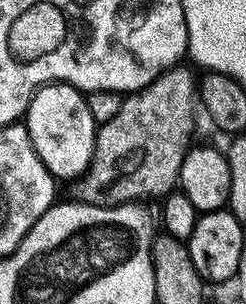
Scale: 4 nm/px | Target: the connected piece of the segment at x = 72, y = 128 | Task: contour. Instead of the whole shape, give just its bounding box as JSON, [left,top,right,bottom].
[23,85,99,179]

